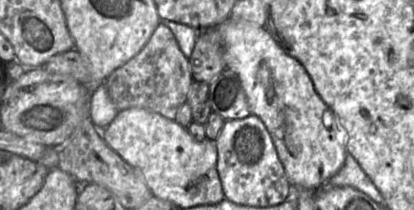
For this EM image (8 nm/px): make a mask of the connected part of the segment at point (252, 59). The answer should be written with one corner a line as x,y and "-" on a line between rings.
228,19
211,28
218,28
221,33
225,43
225,69
230,69
238,75
251,115
258,116
267,127
292,187
300,190
321,188
342,168
347,151
343,130
335,114
317,93
303,65
280,47
266,27

